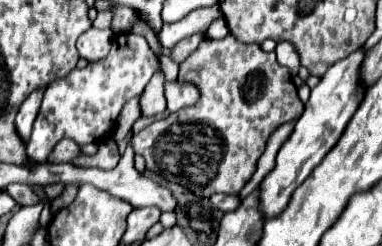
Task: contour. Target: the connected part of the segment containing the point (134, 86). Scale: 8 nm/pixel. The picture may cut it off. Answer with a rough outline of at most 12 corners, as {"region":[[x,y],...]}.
{"region":[[145,37],[45,89],[27,143],[47,161],[65,137],[109,137],[161,63]]}

